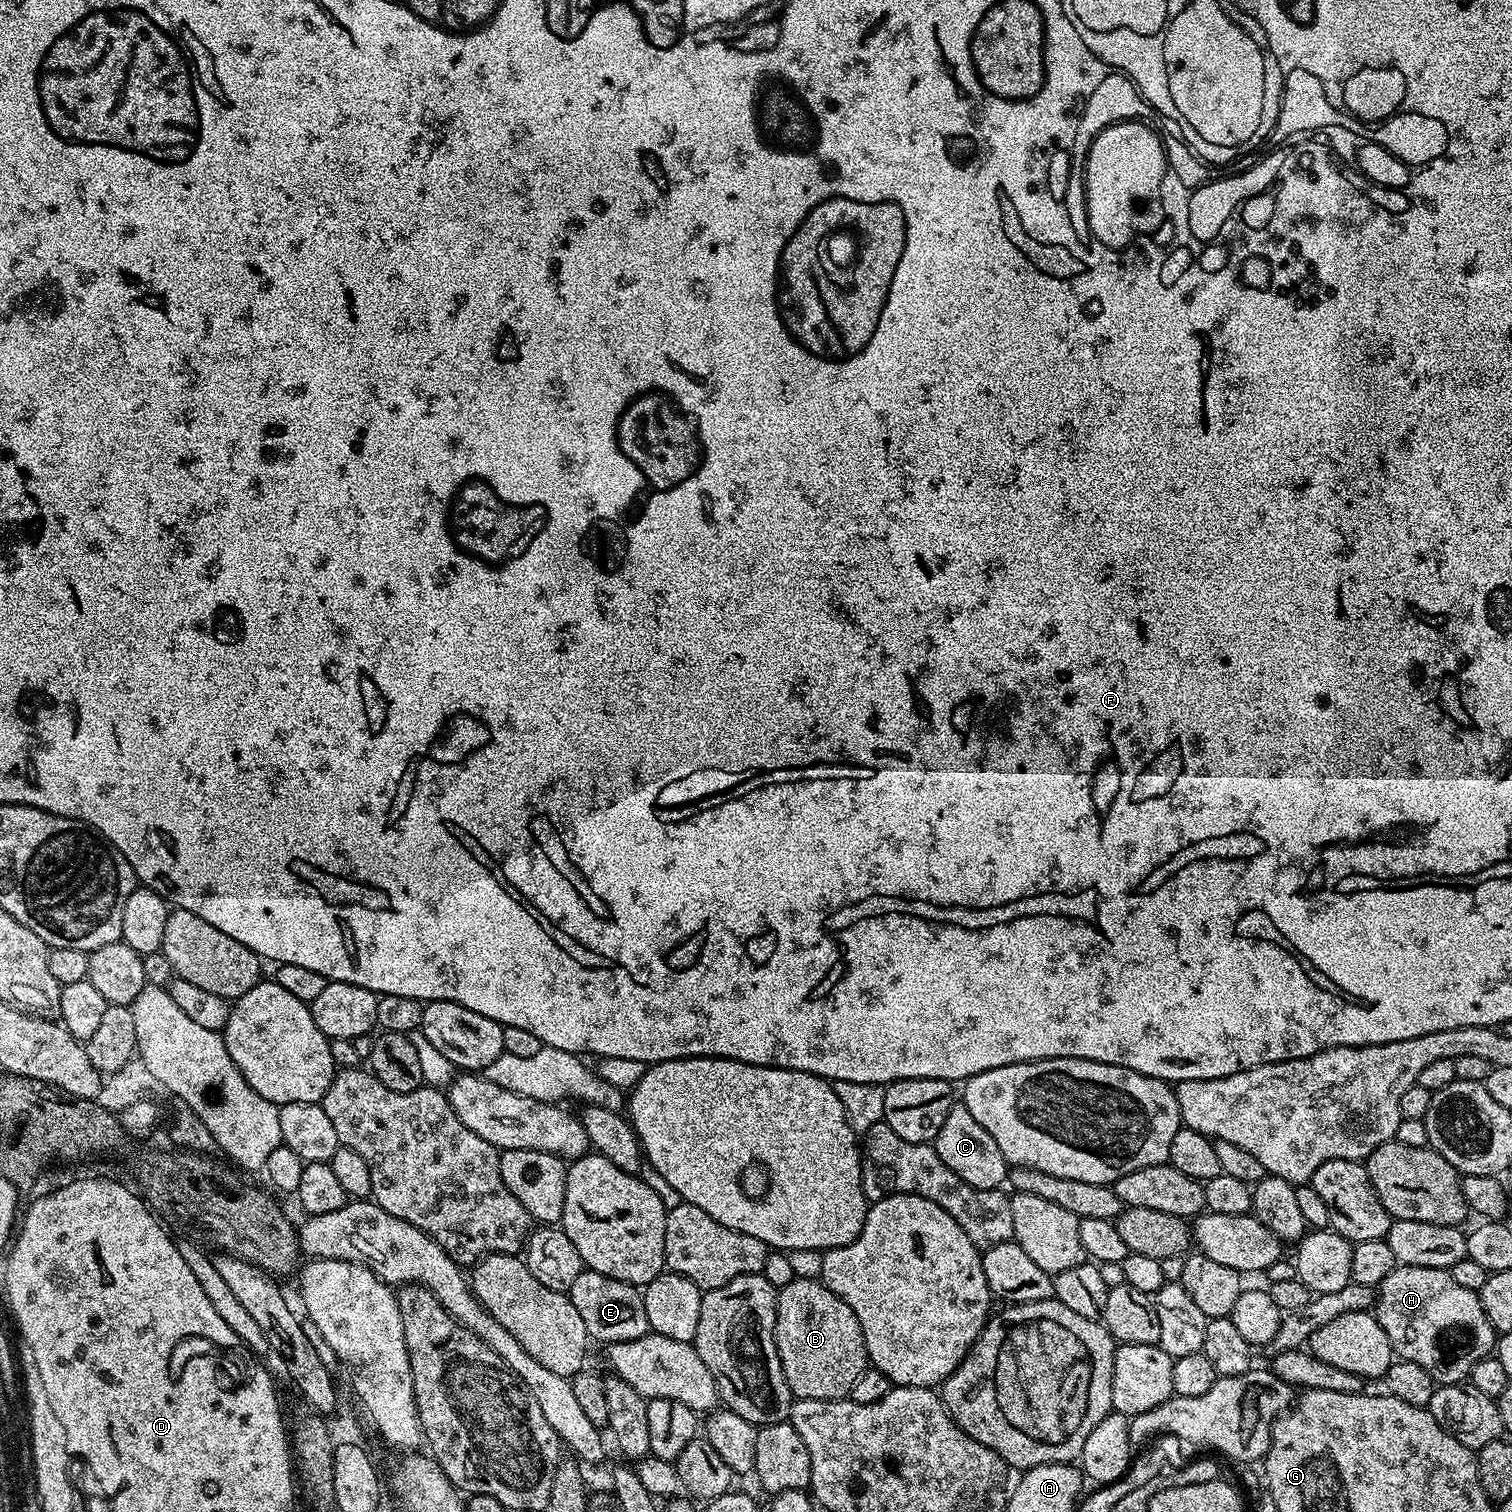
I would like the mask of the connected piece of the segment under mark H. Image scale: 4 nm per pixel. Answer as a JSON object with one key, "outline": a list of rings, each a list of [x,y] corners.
{"outline":[[[1399,1265],[1378,1285],[1374,1315],[1382,1330],[1386,1330],[1386,1338],[1390,1338],[1393,1353],[1399,1359],[1418,1362],[1437,1385],[1467,1381],[1473,1366],[1482,1362],[1482,1358],[1493,1355],[1496,1346],[1498,1333],[1490,1318],[1486,1318],[1486,1310],[1482,1310],[1480,1293],[1465,1290],[1460,1283],[1454,1282],[1451,1271],[1446,1268]]]}

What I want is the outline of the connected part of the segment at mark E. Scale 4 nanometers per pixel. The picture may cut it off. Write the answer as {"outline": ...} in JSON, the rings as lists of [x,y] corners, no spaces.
{"outline":[[[583,1270],[574,1279],[570,1295],[578,1314],[582,1314],[582,1322],[586,1322],[586,1330],[593,1341],[633,1340],[647,1336],[650,1331],[643,1295],[631,1284],[623,1284],[597,1272]]]}

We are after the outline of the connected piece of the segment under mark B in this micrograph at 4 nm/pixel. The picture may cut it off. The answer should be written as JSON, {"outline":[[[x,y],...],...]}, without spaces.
{"outline":[[[794,1279],[790,1286],[777,1291],[776,1345],[782,1374],[786,1374],[786,1382],[796,1400],[842,1400],[851,1397],[858,1374],[870,1367],[862,1326],[858,1326],[854,1310],[850,1310],[850,1306],[846,1306],[846,1302],[842,1302],[842,1298],[838,1298],[838,1294],[831,1292],[819,1279]]]}

